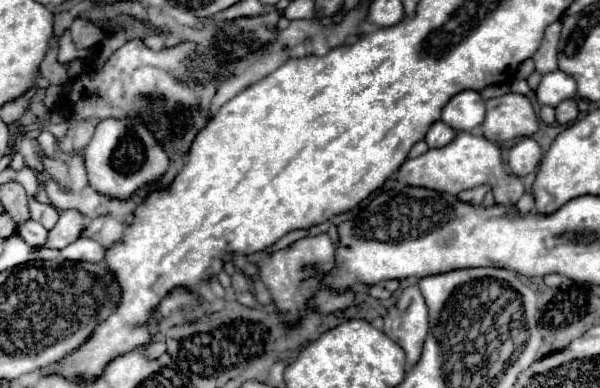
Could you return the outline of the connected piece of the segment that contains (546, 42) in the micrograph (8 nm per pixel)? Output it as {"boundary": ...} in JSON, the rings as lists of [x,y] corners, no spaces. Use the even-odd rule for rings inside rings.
{"boundary":[[[552,23],[546,33],[544,33],[544,39],[542,39],[542,45],[540,49],[536,51],[536,55],[532,57],[534,63],[536,63],[536,71],[538,73],[550,73],[550,69],[558,69],[558,61],[556,61],[556,47],[558,47],[558,41],[560,41],[560,23]]]}

